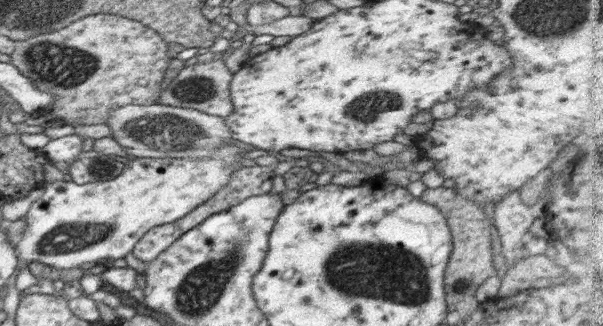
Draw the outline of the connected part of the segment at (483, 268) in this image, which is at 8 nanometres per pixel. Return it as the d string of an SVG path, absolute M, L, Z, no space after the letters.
M426 188L420 195L421 201L434 205L446 217L451 232L454 248L450 261L446 267L447 287L459 285L471 289L475 293L479 285L497 273L493 264L493 250L491 249L491 221L483 212L483 206L465 196L459 195L453 188Z

